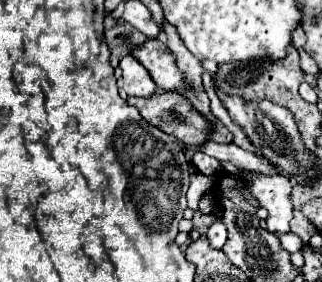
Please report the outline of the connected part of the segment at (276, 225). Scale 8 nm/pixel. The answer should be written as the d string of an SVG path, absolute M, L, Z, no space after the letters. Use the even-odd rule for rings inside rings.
M256 175L250 181L250 189L254 197L260 201L260 205L268 211L268 231L270 233L286 233L290 231L290 219L292 219L292 183L284 181L284 175Z

